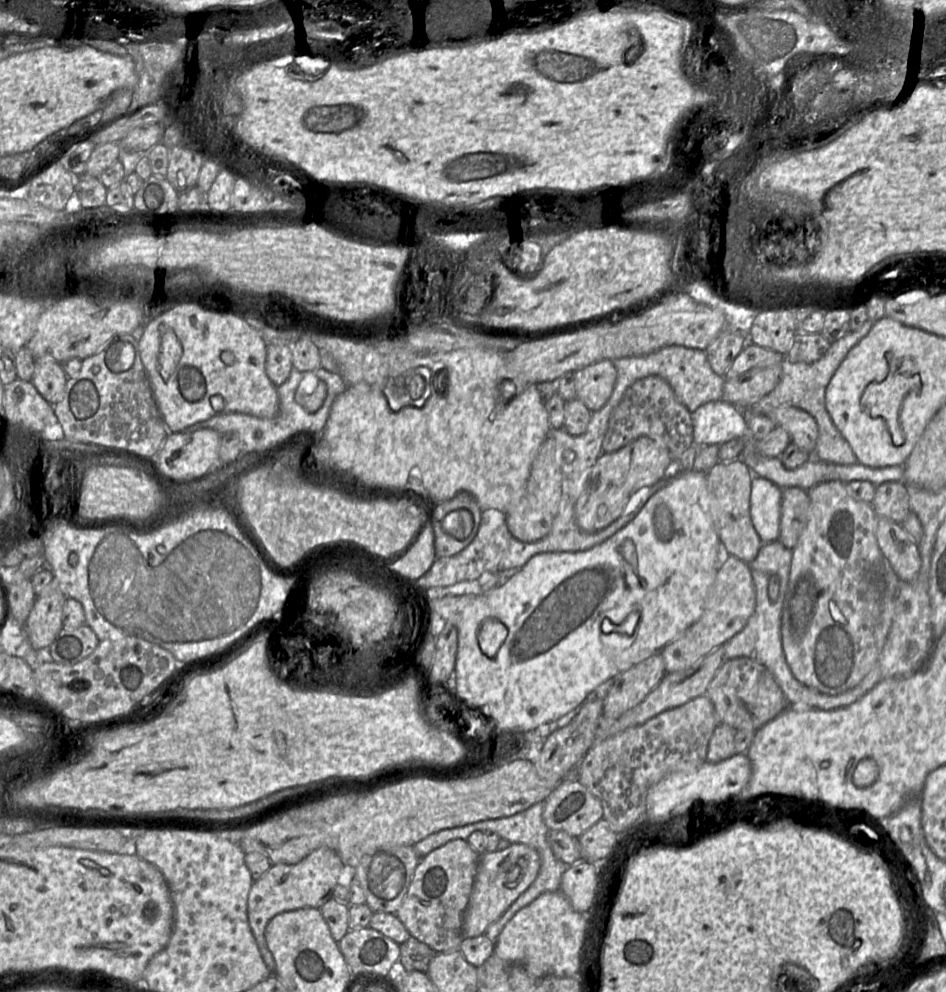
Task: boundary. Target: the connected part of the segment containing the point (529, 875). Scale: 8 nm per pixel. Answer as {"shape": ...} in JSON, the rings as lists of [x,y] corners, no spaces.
{"shape":[[[513,843],[502,851],[479,854],[478,871],[463,915],[463,927],[461,929],[463,937],[473,938],[483,935],[488,926],[499,919],[534,882],[540,866],[539,853],[522,843]]]}

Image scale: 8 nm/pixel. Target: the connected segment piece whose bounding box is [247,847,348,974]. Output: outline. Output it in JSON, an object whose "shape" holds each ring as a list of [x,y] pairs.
{"shape":[[[320,847],[296,864],[272,865],[253,882],[247,900],[248,921],[262,959],[272,974],[275,971],[275,961],[264,935],[269,921],[277,914],[286,911],[301,908],[320,909],[332,898],[335,886],[347,875],[347,872],[340,856],[334,850]]]}

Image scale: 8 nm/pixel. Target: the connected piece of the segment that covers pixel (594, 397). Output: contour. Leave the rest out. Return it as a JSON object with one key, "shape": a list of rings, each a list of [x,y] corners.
{"shape":[[[603,359],[575,372],[576,398],[591,411],[600,410],[609,400],[617,381],[614,362]]]}

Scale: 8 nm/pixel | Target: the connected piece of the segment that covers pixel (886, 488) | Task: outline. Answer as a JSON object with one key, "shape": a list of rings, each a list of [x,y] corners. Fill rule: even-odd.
{"shape":[[[890,481],[875,486],[876,491],[871,505],[876,515],[902,523],[911,512],[907,484],[903,481]]]}

